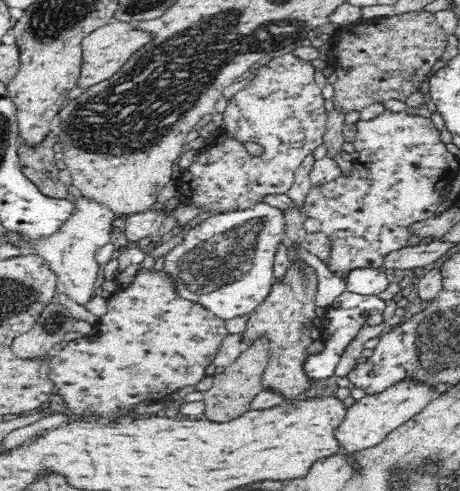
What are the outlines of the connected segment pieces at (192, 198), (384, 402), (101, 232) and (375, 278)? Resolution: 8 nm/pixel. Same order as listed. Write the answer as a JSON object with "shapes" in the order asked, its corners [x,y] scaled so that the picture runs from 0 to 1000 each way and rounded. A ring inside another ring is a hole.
{"shapes":[[[[622,106],[617,114],[604,114],[557,143],[552,159],[504,196],[485,228],[487,265],[478,265],[474,277],[493,273],[498,283],[437,305],[426,330],[396,346],[404,363],[385,373],[385,395],[398,413],[417,411],[437,424],[437,432],[470,428],[489,434],[548,422],[585,395],[617,395],[635,379],[661,322],[702,293],[709,246],[720,234],[704,222],[707,202],[683,161],[683,147],[674,122],[657,122],[635,106]],[[533,289],[565,293],[574,310],[565,318],[543,316],[530,299]]],[[[885,770],[883,776],[852,784],[837,798],[778,815],[757,831],[752,851],[730,872],[726,884],[743,912],[743,925],[770,927],[787,914],[811,912],[828,904],[848,880],[917,839],[943,811],[946,790],[941,786],[926,784],[926,778],[891,776],[891,770]]],[[[176,399],[161,409],[161,432],[152,444],[117,477],[87,481],[78,489],[48,489],[37,473],[11,470],[9,485],[13,493],[50,505],[57,515],[70,513],[89,521],[124,562],[124,591],[183,623],[207,603],[204,574],[215,568],[217,540],[207,527],[207,513],[239,495],[243,452],[259,438],[215,411]]],[[[772,546],[748,560],[752,593],[796,603],[835,595],[843,582],[839,552],[815,546]]]]}

